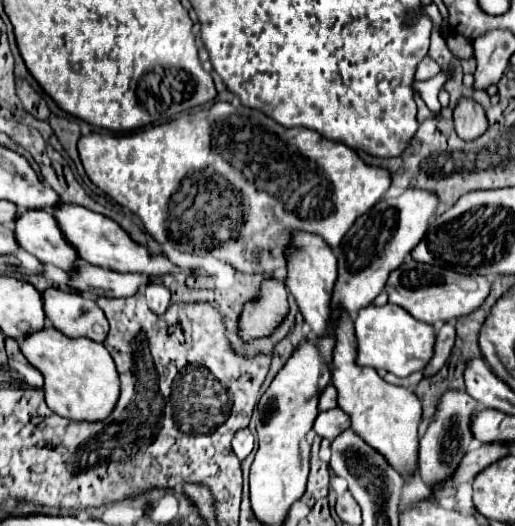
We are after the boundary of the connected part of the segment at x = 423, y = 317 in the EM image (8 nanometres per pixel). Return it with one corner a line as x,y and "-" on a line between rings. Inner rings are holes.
406,259
400,269
390,273
390,279
386,283
390,303
404,307
414,319
424,321
428,325
434,325
436,321
456,321
460,317
474,313
486,301
490,289
492,281
488,281
486,277
460,275
450,269
418,263
414,259

